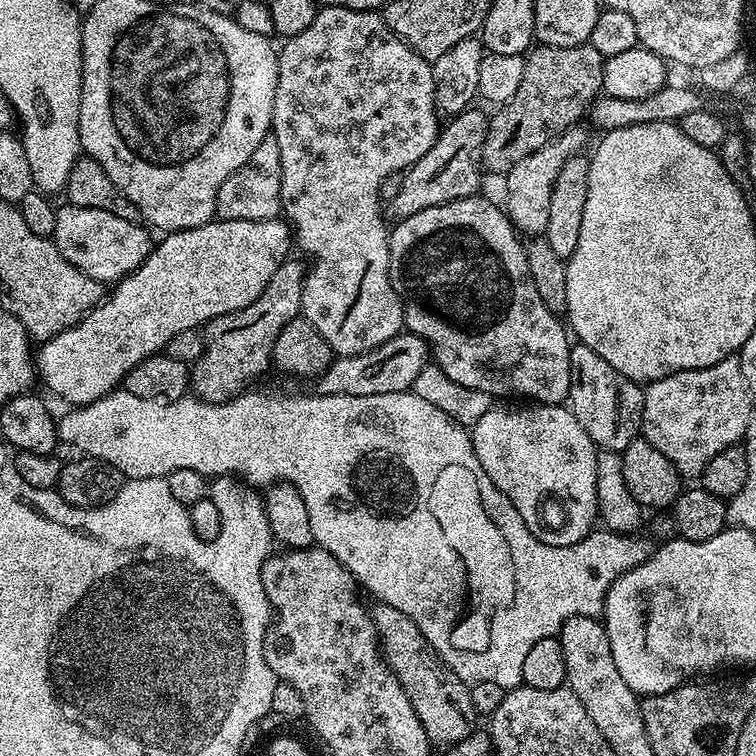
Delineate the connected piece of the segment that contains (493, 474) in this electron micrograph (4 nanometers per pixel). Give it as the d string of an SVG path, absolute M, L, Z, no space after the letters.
M535 402L524 407L528 408L493 406L490 410L486 410L486 414L482 414L482 418L478 418L478 422L471 425L470 428L474 454L478 454L478 462L482 462L482 470L486 470L486 478L490 478L490 482L494 482L494 486L498 486L500 495L508 499L508 503L514 506L514 510L518 510L518 514L522 514L522 522L526 522L526 526L534 538L538 538L541 542L550 546L570 546L574 542L585 540L589 532L593 531L598 520L595 492L595 466L598 449L596 443L590 438L590 434L586 434L586 430L582 430L582 426L578 426L578 418L574 418L574 414L567 407Z

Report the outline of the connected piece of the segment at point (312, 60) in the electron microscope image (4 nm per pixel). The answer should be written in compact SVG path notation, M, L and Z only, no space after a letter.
M321 7L316 13L314 22L302 30L302 34L289 36L283 41L284 49L278 52L278 86L274 94L272 107L272 127L270 134L278 142L278 151L282 158L282 190L280 191L280 210L283 219L287 220L293 233L294 244L306 255L312 256L312 268L307 269L302 286L302 302L300 310L303 319L308 320L322 338L331 346L336 356L357 356L363 352L382 346L382 342L390 342L404 328L404 308L400 305L398 294L392 289L388 277L388 238L389 225L384 225L380 217L382 201L380 199L380 183L395 172L404 172L412 167L426 150L434 146L436 137L442 127L441 117L436 107L436 87L431 63L423 60L404 40L399 40L389 29L379 11L363 12L353 8Z

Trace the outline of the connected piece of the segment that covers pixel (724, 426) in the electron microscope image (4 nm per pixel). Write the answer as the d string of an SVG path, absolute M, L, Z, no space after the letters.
M739 355L728 356L714 366L682 370L644 388L640 436L654 450L674 462L681 477L703 477L706 462L730 446L740 444L750 419L751 394L743 378Z

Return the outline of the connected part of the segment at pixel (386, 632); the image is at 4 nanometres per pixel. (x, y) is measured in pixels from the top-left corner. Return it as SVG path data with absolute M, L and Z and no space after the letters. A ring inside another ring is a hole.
M373 603L370 611L380 638L380 650L388 668L396 675L400 688L406 690L406 698L410 698L410 706L414 706L414 714L418 714L418 722L422 722L422 730L426 730L429 741L433 745L447 746L466 738L466 734L474 731L478 714L474 710L472 693L450 666L444 663L430 646L430 642L418 630L418 626L402 610L394 610L394 606ZM374 605L374 606L373 606Z

